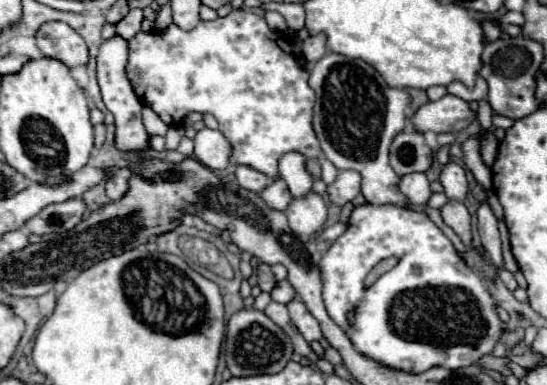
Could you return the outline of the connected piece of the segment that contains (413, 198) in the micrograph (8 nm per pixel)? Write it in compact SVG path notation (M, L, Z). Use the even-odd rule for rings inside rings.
M405 174L399 182L399 190L413 206L427 206L431 198L431 186L425 174Z

